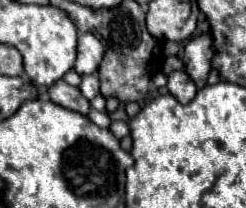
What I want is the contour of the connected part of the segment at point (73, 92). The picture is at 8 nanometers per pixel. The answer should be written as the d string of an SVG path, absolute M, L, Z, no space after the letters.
M59 80L57 84L53 84L47 92L49 92L49 98L55 104L59 104L59 106L63 106L67 110L73 110L73 112L79 112L79 114L87 114L89 112L89 100L85 100L81 96L79 88L69 86L63 80Z

